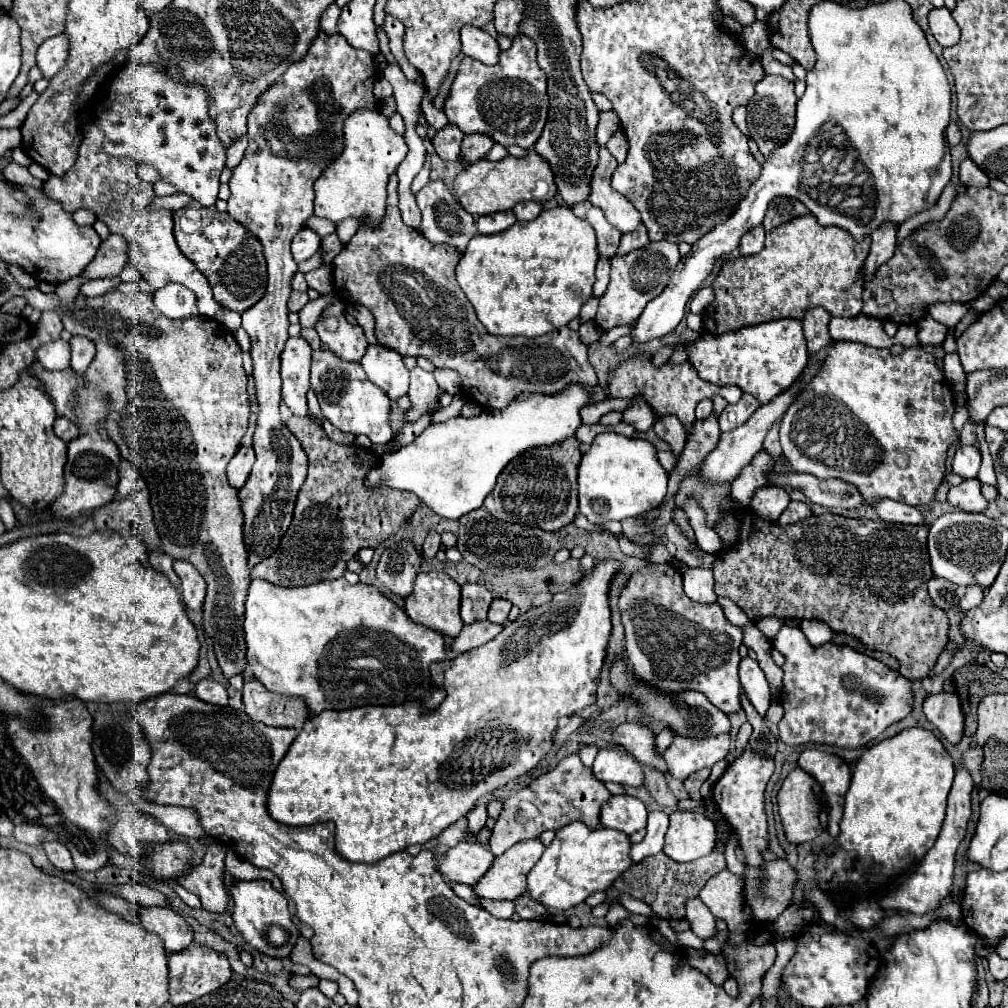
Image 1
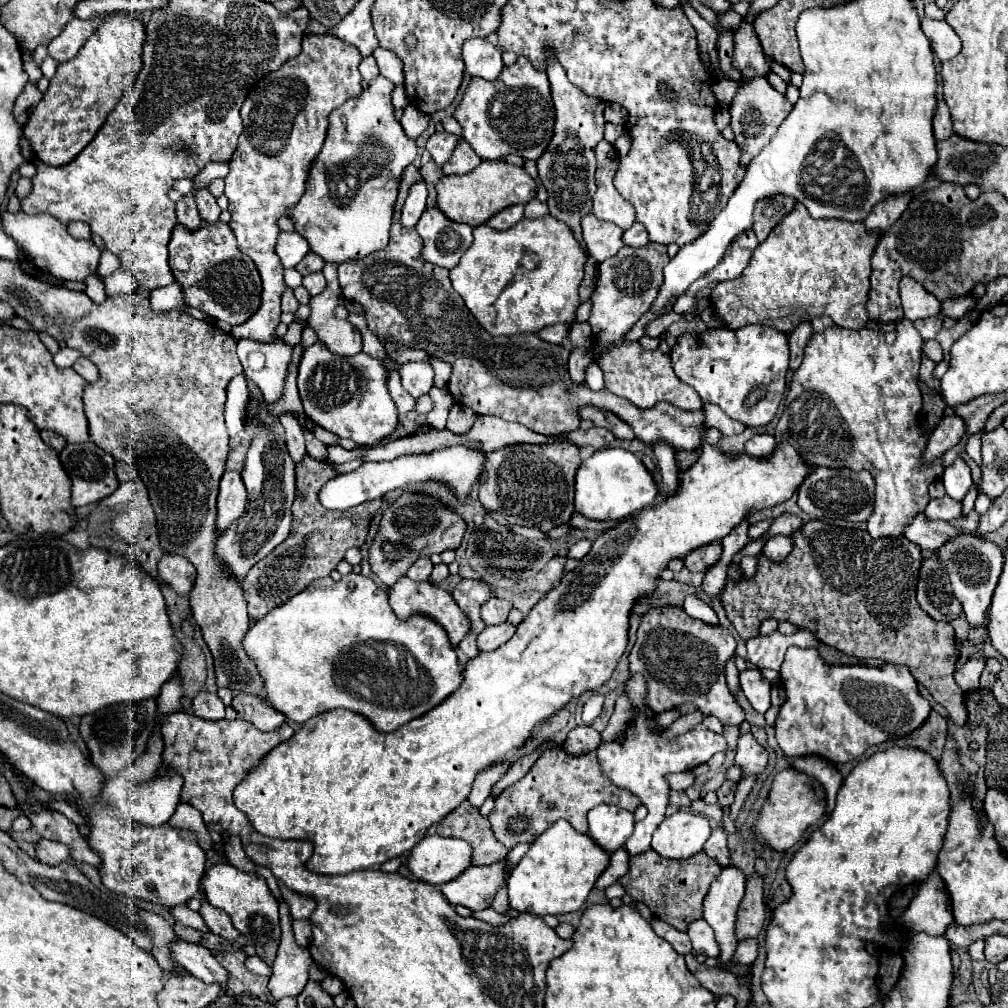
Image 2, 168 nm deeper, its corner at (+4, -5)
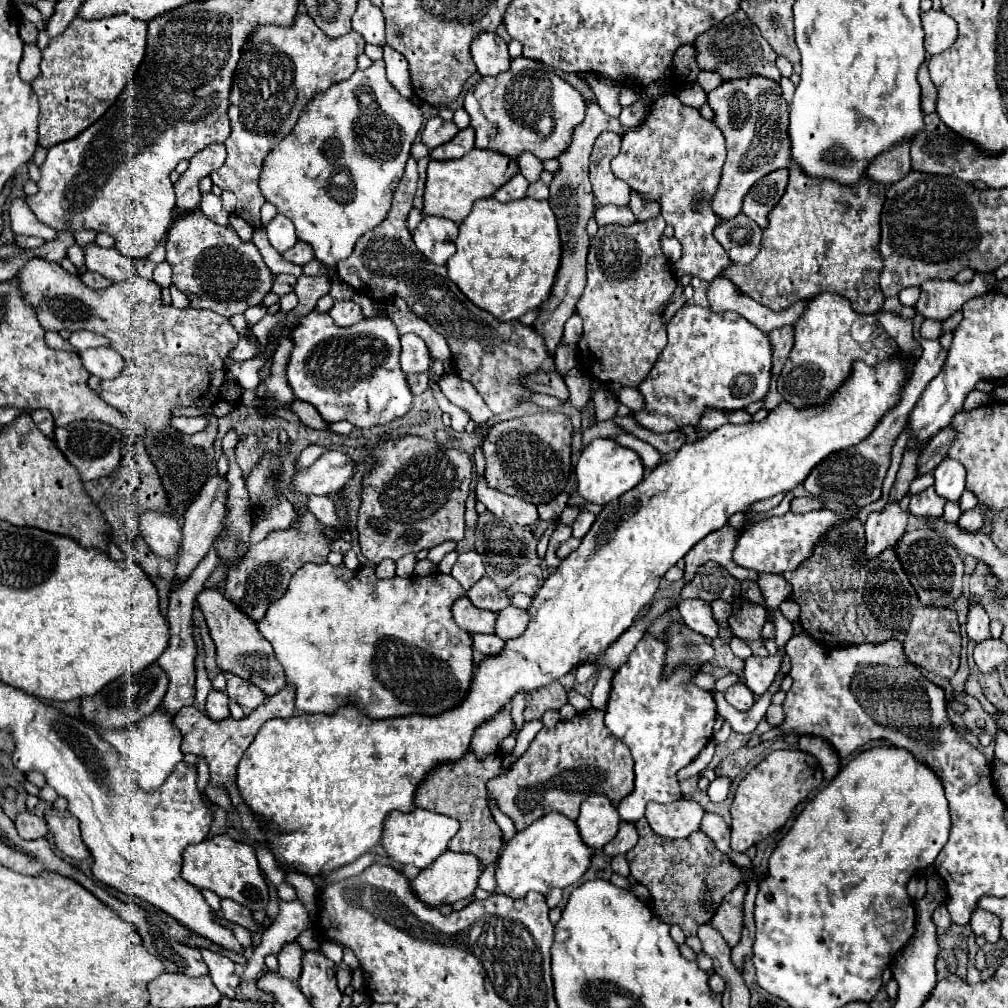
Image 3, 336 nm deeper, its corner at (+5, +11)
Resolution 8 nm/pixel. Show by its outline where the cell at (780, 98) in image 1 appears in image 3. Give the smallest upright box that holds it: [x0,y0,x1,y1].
[707,76,789,218]

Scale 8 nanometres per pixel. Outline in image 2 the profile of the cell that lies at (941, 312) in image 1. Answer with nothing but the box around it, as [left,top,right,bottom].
[900,276,940,320]

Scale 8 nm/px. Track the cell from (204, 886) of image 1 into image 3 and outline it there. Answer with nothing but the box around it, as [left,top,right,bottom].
[221,900,257,932]

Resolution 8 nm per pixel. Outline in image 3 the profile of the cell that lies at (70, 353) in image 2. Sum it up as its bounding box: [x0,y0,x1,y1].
[69,330,107,350]

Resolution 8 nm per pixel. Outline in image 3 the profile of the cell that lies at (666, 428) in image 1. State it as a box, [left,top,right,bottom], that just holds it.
[683,524,757,582]

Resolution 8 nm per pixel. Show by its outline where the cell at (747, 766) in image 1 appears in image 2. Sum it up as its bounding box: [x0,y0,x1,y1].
[736,732,768,776]

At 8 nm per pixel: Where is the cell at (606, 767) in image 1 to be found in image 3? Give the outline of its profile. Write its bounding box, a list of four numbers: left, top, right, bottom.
[605,636,717,824]

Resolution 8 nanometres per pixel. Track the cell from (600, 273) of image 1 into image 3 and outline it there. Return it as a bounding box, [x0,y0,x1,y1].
[563,312,583,342]

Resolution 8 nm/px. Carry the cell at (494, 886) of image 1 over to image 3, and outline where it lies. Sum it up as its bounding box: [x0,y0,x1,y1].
[413,850,483,906]

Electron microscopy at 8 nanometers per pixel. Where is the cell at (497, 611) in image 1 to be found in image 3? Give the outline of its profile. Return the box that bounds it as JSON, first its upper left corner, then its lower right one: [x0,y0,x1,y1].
[467,578,511,612]

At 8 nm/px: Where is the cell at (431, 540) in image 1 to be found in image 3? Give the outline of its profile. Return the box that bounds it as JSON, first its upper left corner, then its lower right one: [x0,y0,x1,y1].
[397,554,417,578]

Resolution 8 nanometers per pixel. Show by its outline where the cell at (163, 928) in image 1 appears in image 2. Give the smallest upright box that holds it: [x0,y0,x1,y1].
[172,940,228,992]

